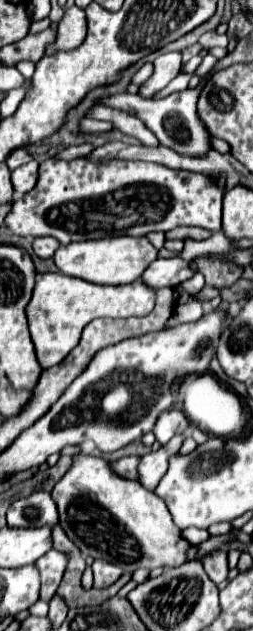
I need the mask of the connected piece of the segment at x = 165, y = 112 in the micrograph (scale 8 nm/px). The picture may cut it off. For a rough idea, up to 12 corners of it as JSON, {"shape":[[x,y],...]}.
{"shape":[[208,81],[164,99],[128,91],[98,99],[144,121],[178,155],[206,157],[210,131],[196,103]]}

